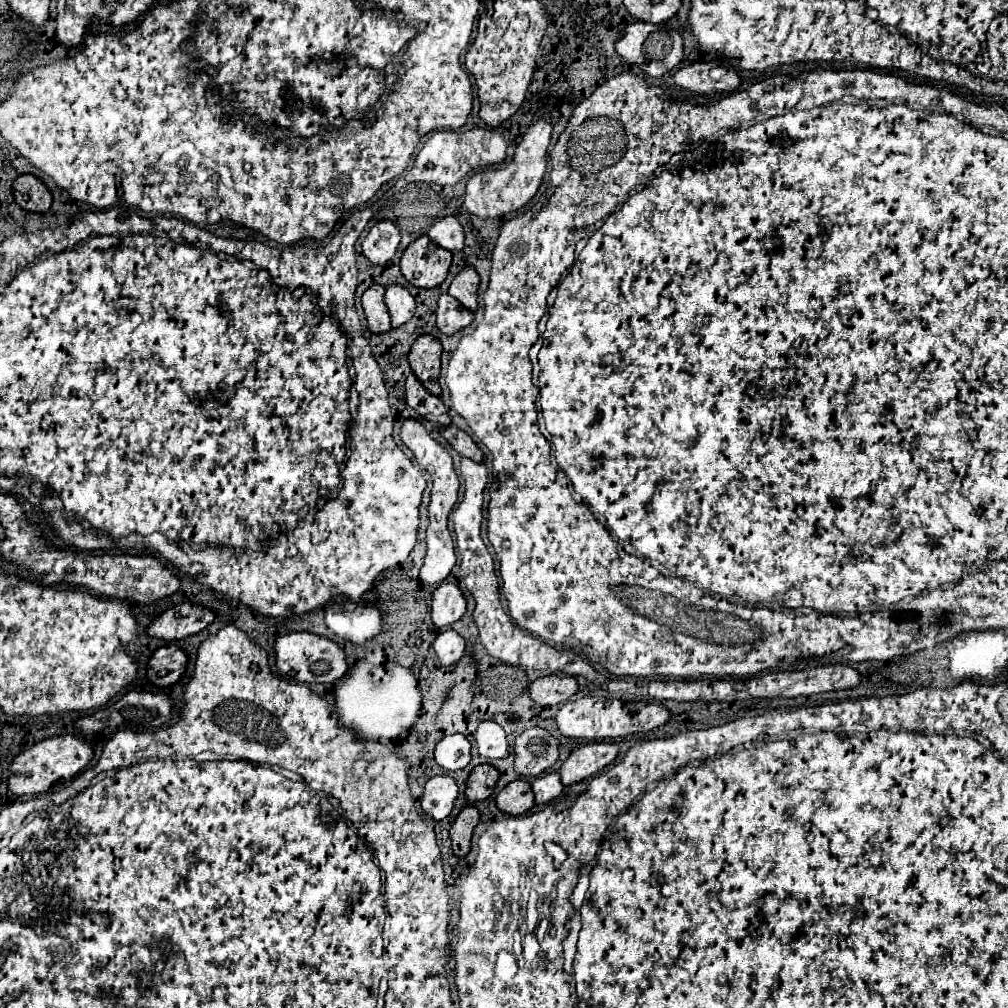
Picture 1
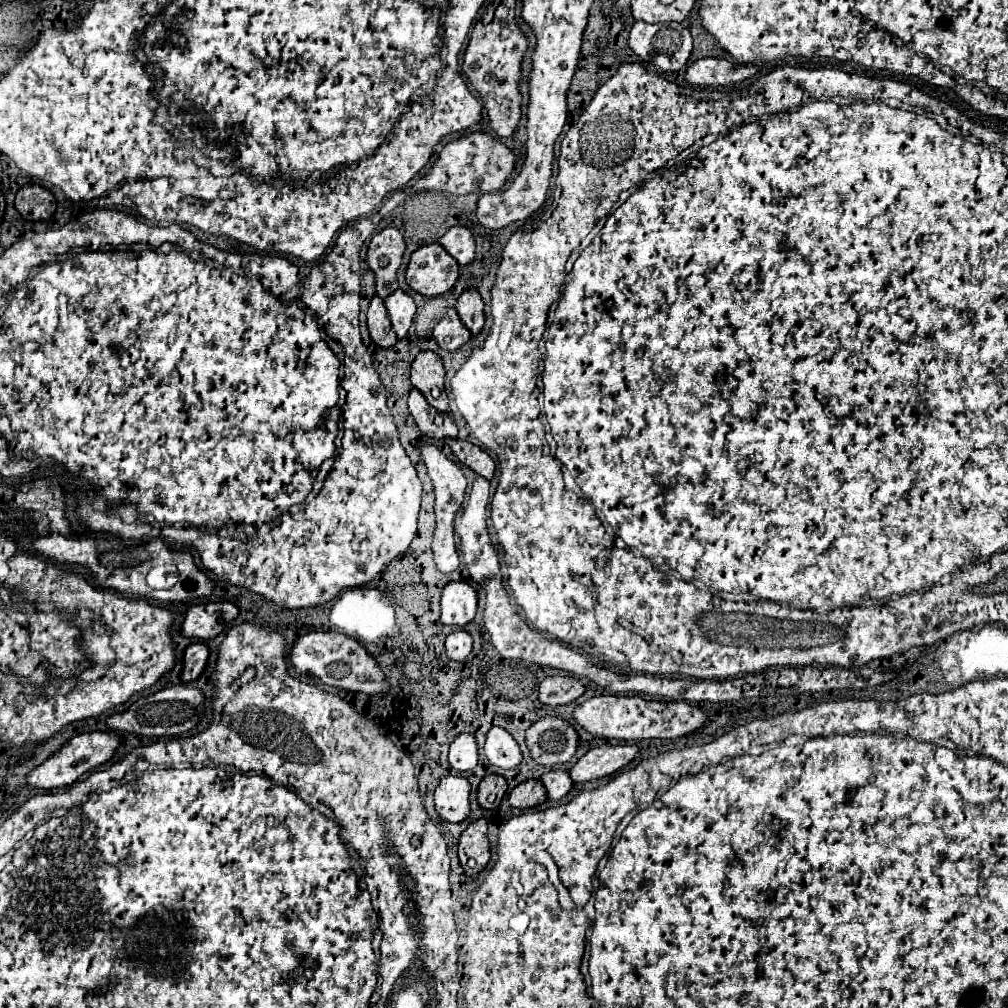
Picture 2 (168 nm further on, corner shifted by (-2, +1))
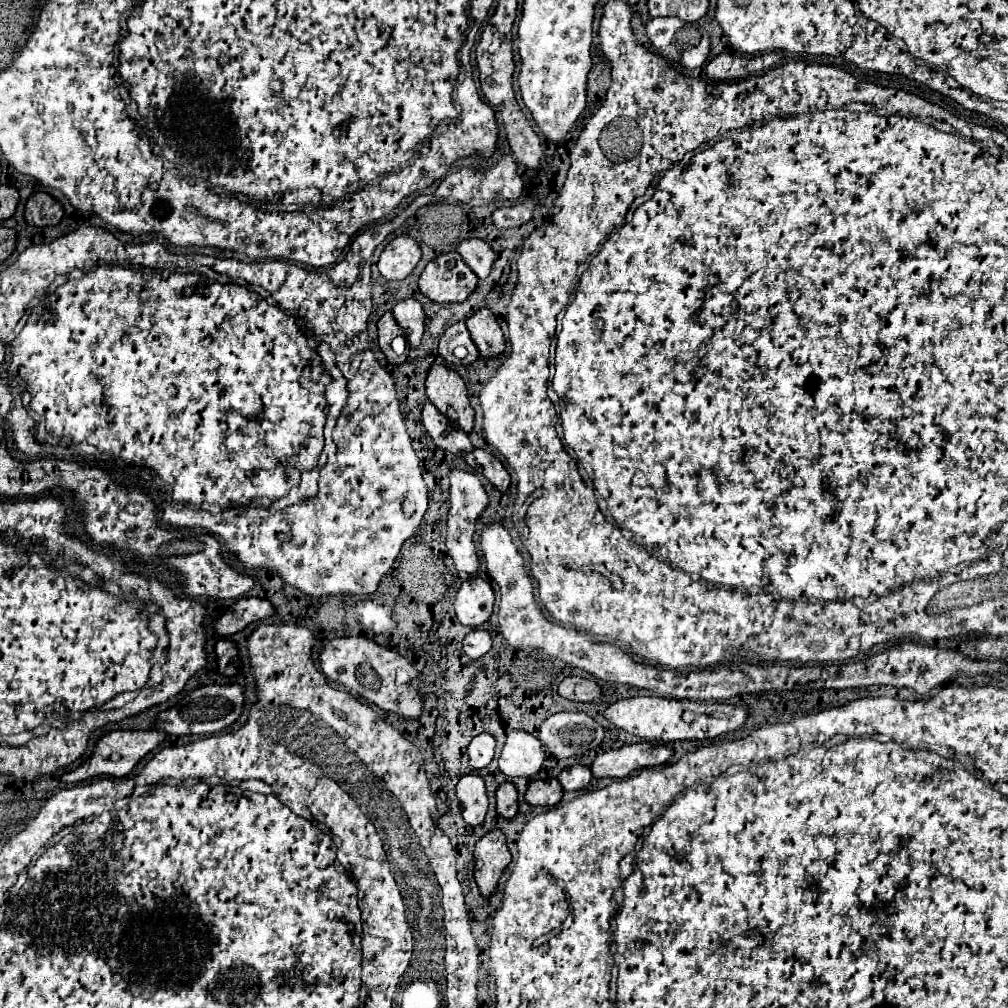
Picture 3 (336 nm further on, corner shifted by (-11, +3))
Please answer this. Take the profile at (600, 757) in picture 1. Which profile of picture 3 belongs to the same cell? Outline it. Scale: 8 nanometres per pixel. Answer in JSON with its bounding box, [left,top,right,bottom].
[591,742,673,778]

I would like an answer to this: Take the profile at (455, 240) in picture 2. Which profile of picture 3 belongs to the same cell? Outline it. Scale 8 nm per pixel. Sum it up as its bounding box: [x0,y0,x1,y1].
[457,238,495,280]

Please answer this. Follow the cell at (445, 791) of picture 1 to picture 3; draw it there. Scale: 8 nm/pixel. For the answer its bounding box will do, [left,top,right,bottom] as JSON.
[457,774,489,826]

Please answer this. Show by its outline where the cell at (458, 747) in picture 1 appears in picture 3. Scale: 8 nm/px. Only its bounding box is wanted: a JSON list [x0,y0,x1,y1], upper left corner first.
[467,732,495,770]

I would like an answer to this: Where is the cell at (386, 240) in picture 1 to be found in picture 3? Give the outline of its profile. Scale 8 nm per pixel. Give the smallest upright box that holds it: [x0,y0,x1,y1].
[377,234,421,280]

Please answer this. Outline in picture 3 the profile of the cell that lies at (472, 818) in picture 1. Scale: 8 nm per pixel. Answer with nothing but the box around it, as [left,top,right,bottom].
[475,830,511,900]

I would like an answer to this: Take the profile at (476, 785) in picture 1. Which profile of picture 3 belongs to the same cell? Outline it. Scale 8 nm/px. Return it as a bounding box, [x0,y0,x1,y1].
[497,782,519,818]

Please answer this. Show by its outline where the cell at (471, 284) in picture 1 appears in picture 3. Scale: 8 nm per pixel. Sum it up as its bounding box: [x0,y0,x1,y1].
[465,308,505,358]

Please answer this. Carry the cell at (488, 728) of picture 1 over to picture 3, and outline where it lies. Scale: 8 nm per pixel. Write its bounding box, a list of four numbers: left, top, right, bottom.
[499,730,545,778]

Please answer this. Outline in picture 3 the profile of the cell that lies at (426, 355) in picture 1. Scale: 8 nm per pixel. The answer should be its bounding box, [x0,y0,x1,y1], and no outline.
[427,364,475,434]

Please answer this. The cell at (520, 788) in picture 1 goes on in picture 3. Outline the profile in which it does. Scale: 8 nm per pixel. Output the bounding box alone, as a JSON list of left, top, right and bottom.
[525,778,563,806]

